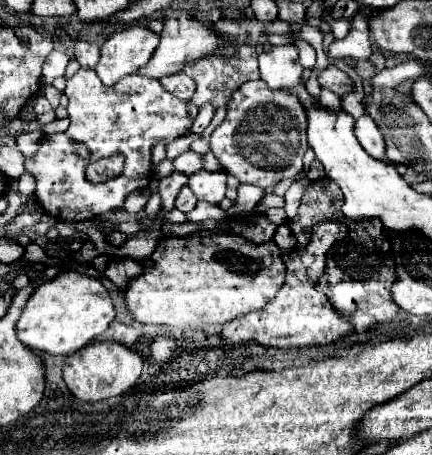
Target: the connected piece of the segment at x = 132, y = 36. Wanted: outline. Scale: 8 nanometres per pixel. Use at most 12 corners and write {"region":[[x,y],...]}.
{"region":[[129,26],[101,46],[95,68],[105,86],[147,64],[159,36]]}

